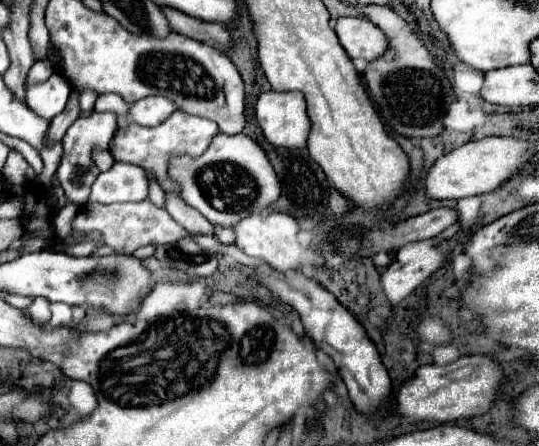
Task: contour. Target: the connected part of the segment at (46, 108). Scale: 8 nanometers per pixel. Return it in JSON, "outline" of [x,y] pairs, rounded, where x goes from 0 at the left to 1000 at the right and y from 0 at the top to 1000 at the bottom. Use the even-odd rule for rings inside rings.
{"outline":[[[100,161],[85,184],[48,184],[48,233],[56,247],[63,247],[71,260],[96,269],[104,256],[111,256],[122,238],[126,211],[130,211],[130,188],[122,175],[115,175],[111,161]]]}

